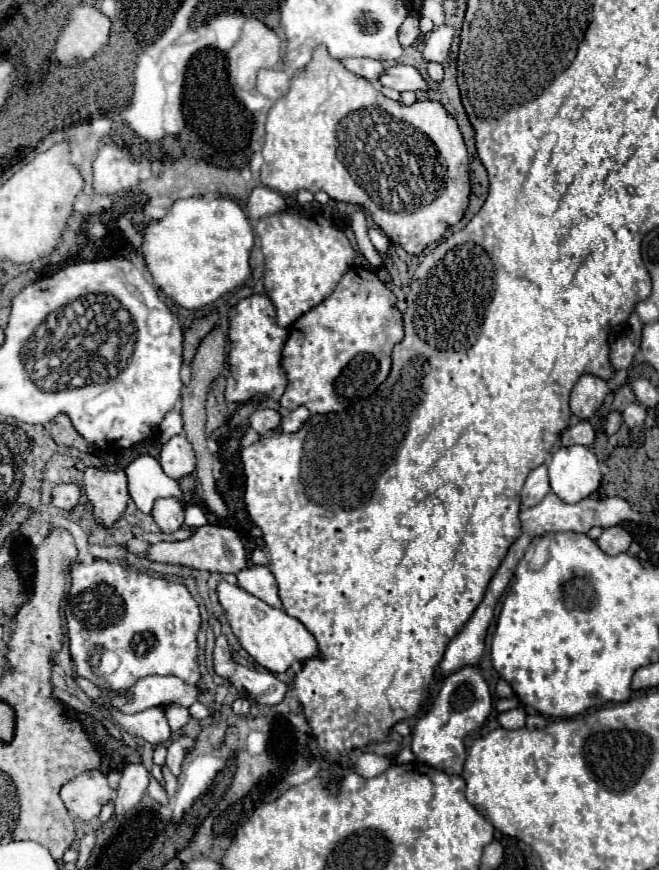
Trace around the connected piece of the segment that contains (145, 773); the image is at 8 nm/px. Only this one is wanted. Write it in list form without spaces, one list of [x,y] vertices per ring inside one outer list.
[[[143,762],[125,764],[121,774],[123,776],[121,776],[121,784],[119,784],[117,798],[115,798],[115,814],[131,810],[141,800],[149,784],[149,770],[145,768]]]

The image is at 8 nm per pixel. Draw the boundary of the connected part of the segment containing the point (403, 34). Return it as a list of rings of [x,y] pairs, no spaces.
[[[407,16],[405,22],[399,28],[401,46],[411,46],[417,36],[419,36],[419,18],[417,16]]]

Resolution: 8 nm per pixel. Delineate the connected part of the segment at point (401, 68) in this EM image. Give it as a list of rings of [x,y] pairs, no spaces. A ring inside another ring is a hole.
[[[405,64],[389,66],[385,70],[385,74],[381,74],[381,78],[377,78],[377,82],[381,86],[389,86],[389,88],[395,88],[399,92],[405,92],[405,90],[415,92],[415,90],[425,88],[425,82],[423,82],[421,74],[413,66],[405,66]]]

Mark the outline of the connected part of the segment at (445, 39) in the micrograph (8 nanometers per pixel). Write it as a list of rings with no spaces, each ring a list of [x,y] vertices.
[[[437,26],[433,32],[427,34],[425,46],[423,46],[423,58],[425,62],[437,62],[443,64],[453,40],[453,28],[451,26]]]

